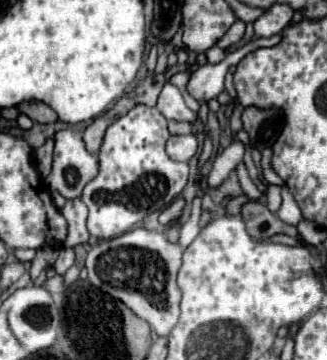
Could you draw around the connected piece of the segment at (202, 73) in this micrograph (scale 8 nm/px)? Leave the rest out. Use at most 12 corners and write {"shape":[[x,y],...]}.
{"shape":[[237,55],[217,65],[201,65],[187,91],[197,101],[209,101],[223,91],[227,69]]}

